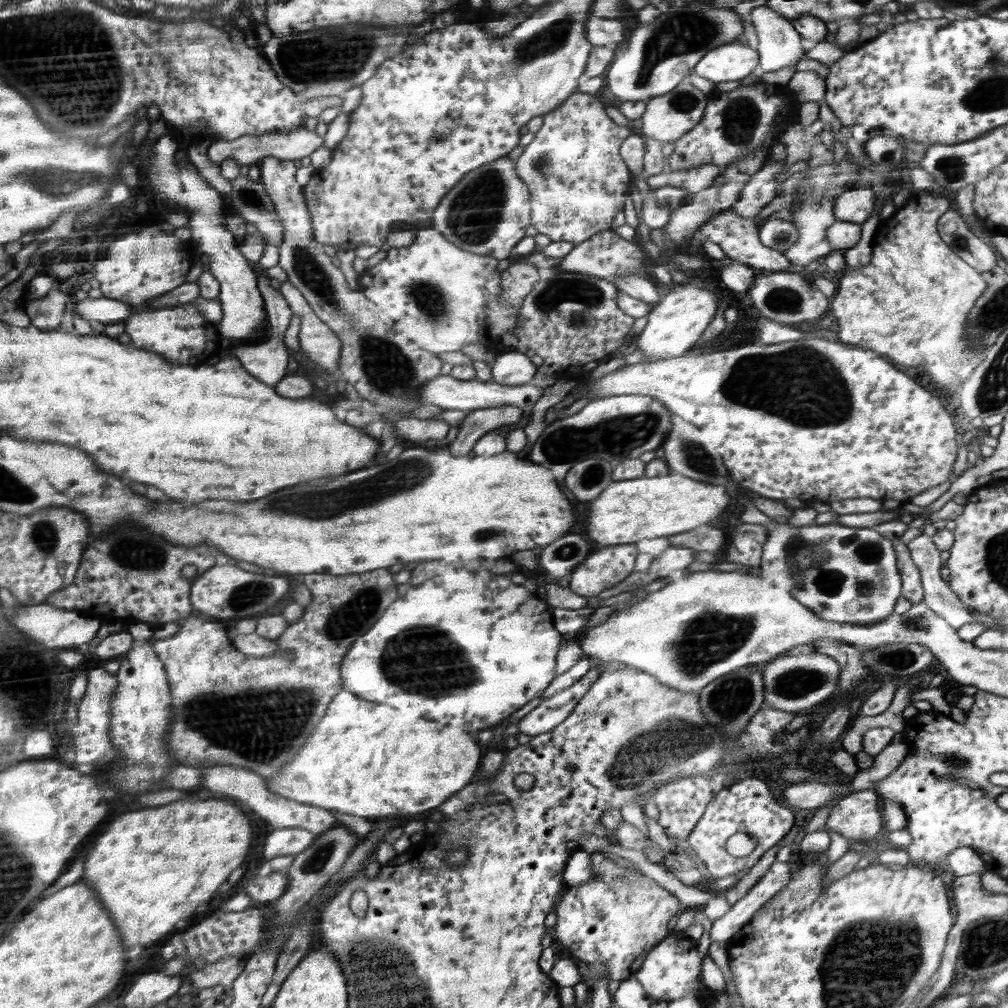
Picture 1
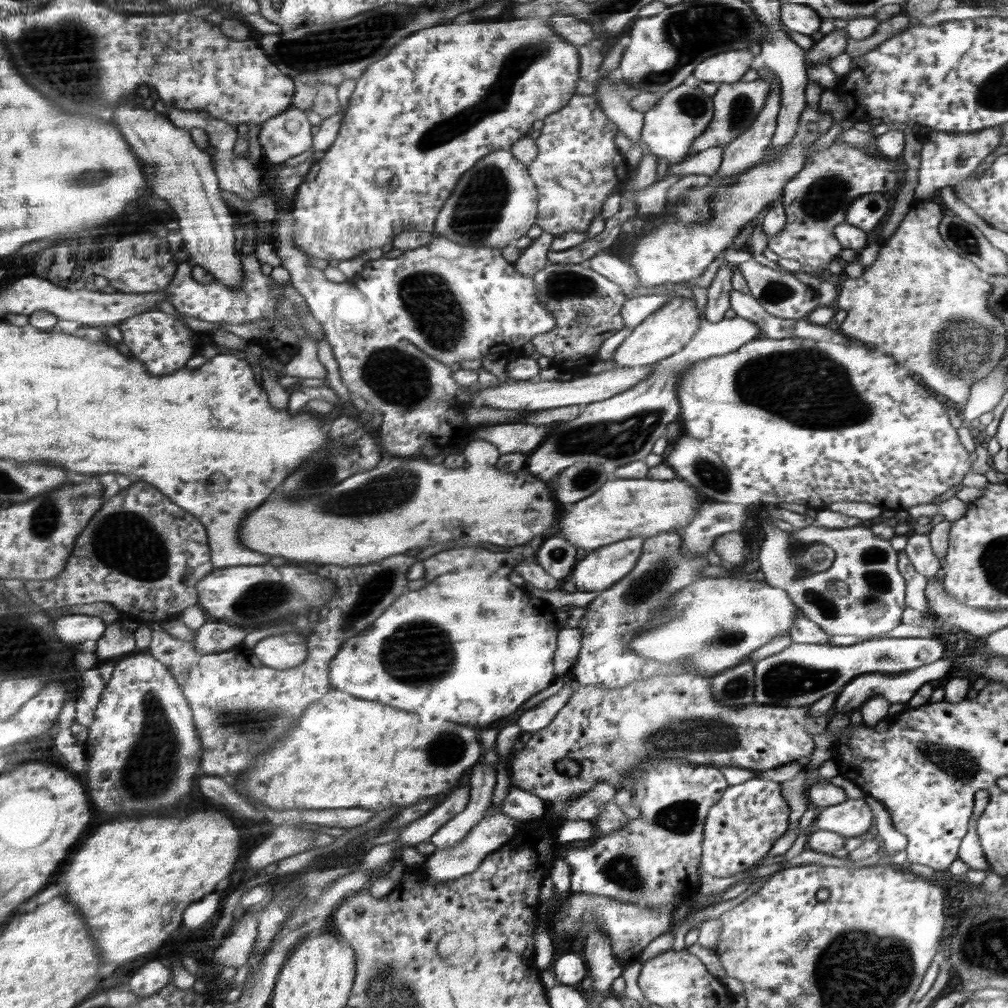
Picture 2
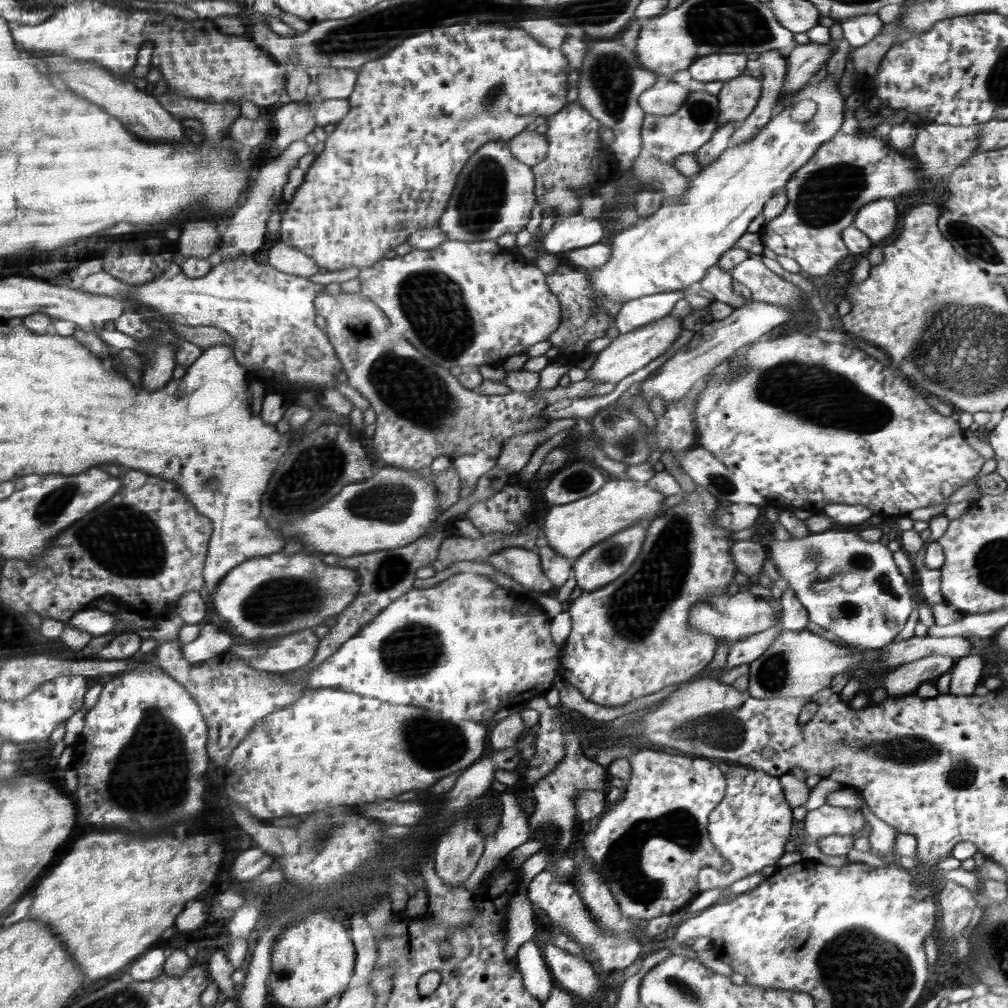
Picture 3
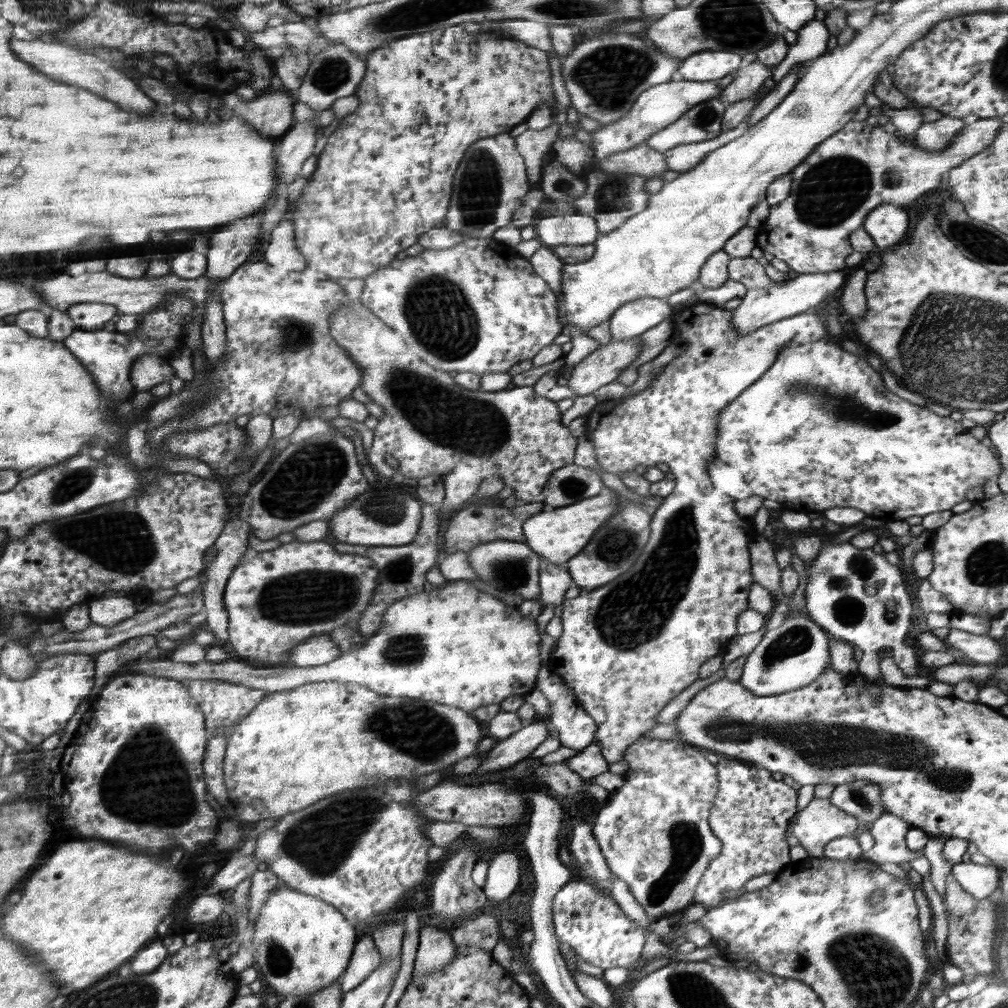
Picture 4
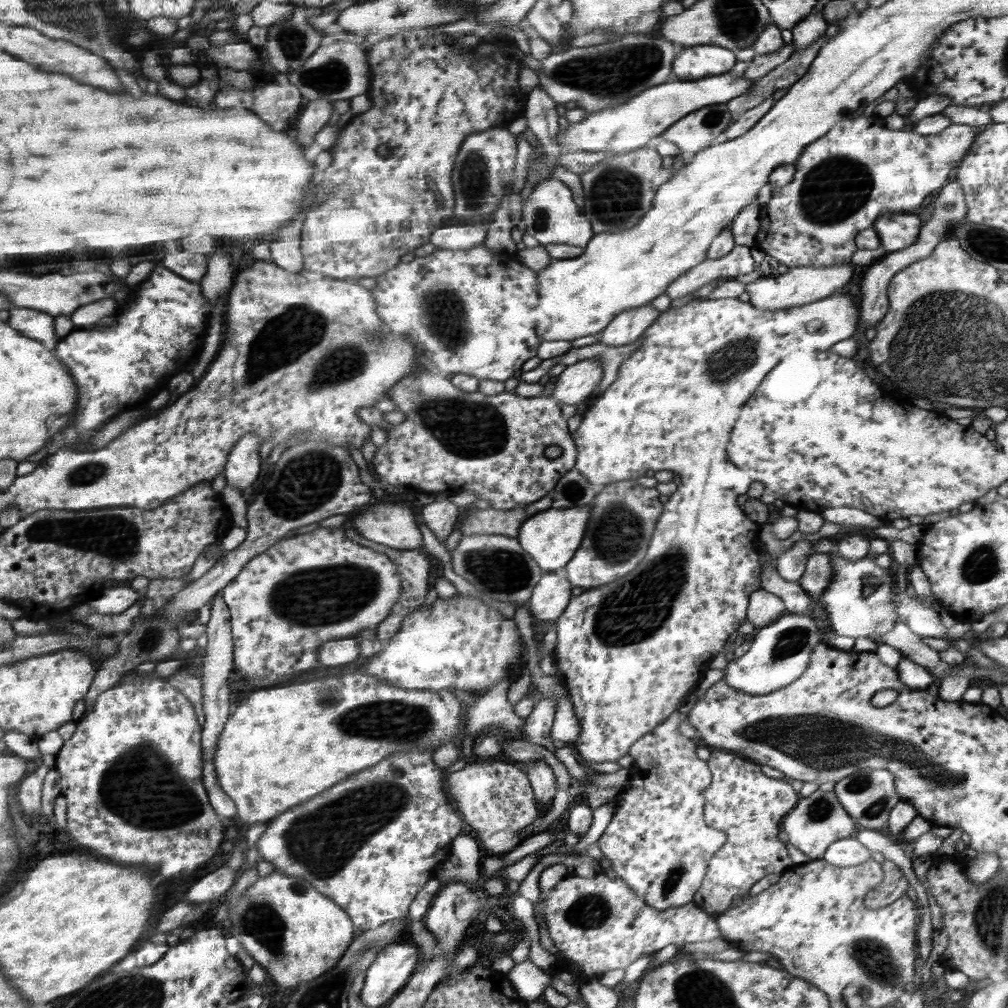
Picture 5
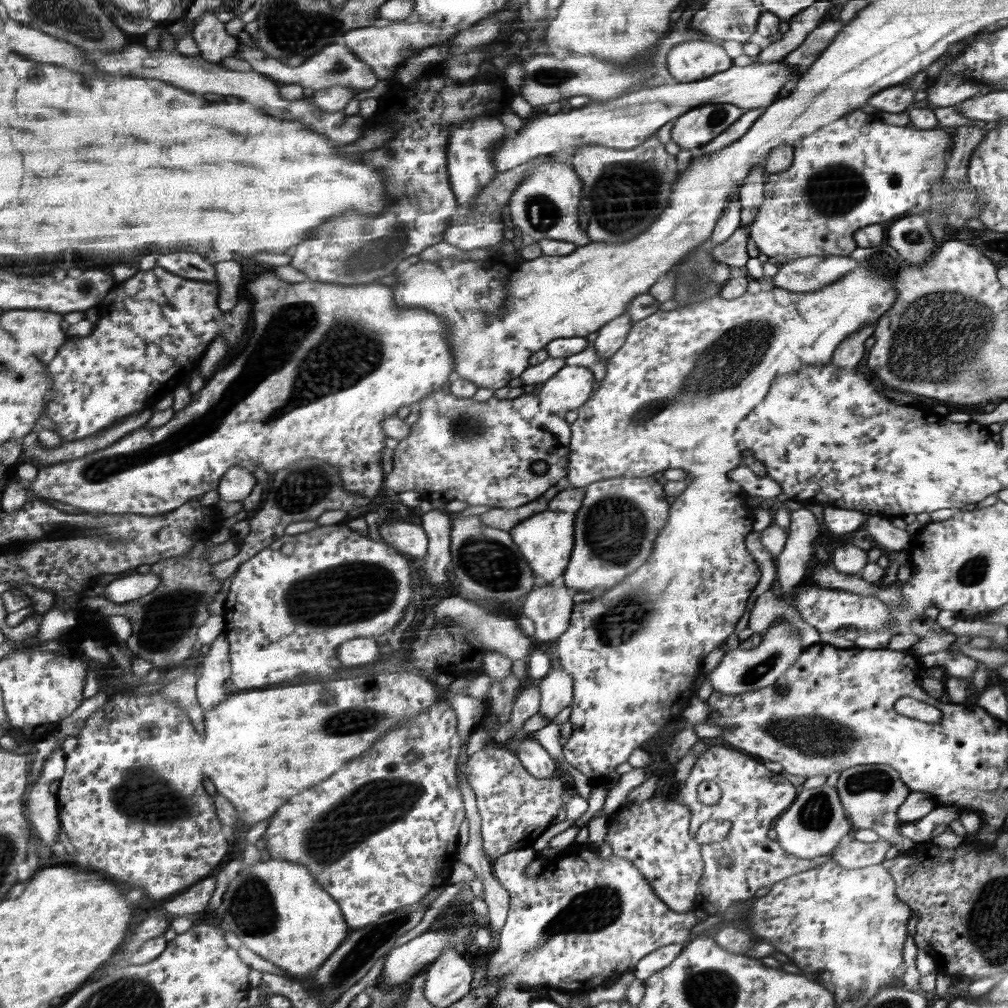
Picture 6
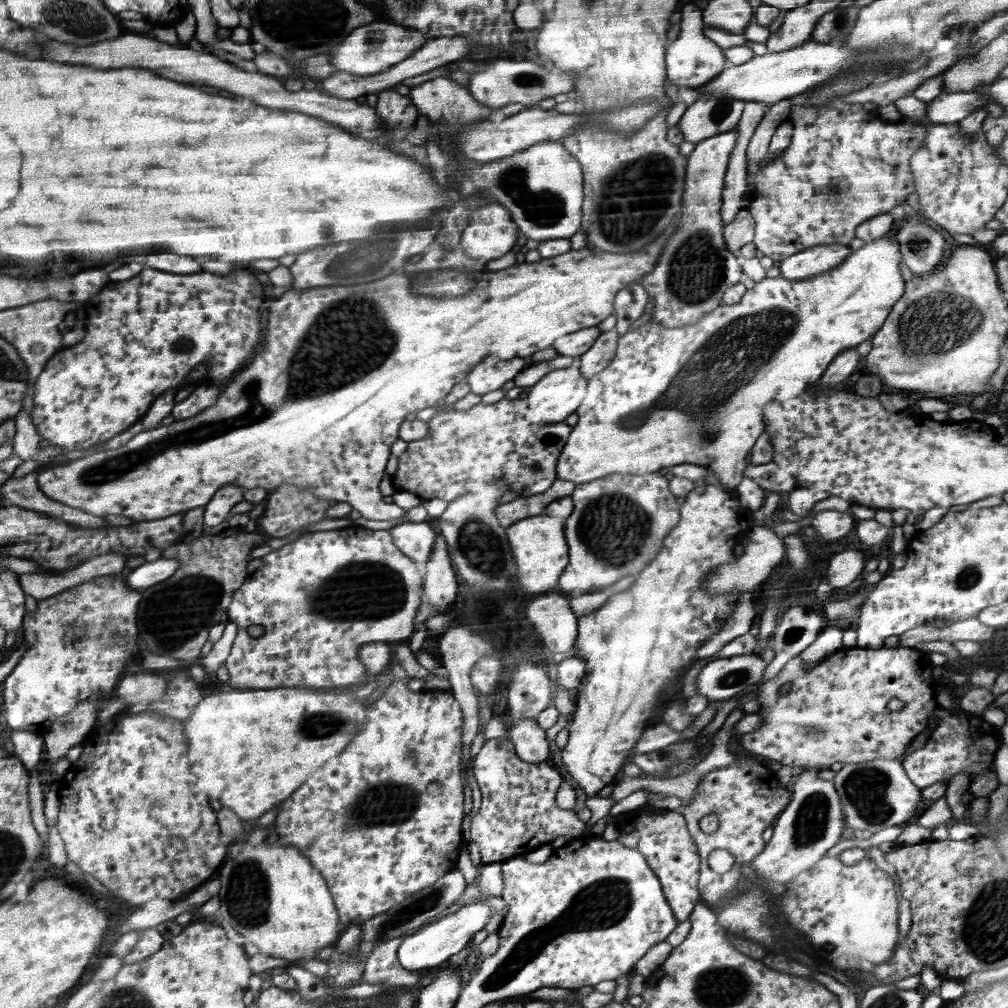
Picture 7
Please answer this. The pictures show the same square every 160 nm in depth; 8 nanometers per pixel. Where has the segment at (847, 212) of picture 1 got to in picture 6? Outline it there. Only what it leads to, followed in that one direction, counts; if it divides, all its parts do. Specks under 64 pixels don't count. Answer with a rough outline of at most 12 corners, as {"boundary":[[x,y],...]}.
{"boundary":[[923,215],[888,223],[886,240],[908,262],[920,265],[938,242]]}

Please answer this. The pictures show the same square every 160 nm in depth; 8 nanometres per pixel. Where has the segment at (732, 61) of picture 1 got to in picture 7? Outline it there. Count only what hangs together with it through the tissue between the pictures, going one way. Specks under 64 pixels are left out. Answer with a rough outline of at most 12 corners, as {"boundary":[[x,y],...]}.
{"boundary":[[704,12],[682,14],[666,52],[670,82],[702,87],[727,62],[702,34]]}

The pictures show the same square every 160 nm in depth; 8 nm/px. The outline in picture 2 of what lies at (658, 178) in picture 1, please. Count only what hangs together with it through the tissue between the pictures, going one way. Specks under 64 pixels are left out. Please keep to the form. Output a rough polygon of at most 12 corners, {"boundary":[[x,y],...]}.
{"boundary":[[724,146],[692,153],[681,163],[669,165],[667,174],[680,178],[720,168]]}

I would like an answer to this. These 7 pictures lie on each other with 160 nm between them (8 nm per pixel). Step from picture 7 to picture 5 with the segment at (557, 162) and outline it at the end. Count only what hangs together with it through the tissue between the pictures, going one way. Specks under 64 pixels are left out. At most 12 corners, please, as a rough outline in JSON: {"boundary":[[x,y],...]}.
{"boundary":[[558,179],[523,200],[525,231],[540,245],[584,248],[591,222]]}

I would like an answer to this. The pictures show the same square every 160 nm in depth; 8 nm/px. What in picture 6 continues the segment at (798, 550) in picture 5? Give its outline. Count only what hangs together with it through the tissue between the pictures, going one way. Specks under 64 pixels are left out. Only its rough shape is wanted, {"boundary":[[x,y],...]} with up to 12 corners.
{"boundary":[[803,505],[774,557],[779,597],[799,585],[824,531]]}

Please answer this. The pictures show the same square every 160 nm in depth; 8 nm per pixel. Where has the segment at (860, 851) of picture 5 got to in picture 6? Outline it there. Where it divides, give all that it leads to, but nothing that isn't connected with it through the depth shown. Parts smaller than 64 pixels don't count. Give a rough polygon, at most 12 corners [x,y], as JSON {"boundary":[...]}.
{"boundary":[[851,838],[831,852],[850,870],[880,864],[891,843]]}

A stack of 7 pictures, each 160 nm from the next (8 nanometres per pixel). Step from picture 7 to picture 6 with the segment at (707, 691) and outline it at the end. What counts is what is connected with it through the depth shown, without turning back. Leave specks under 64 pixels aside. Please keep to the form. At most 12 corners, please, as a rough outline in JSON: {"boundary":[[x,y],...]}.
{"boundary":[[783,621],[728,649],[706,678],[727,695],[771,686],[804,650]]}

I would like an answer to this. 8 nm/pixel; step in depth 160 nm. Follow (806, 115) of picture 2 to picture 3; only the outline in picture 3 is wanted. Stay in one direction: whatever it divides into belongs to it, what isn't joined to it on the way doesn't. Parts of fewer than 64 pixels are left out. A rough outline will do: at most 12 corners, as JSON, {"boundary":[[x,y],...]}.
{"boundary":[[811,79],[582,268],[608,310],[695,289],[838,133],[842,80]]}

